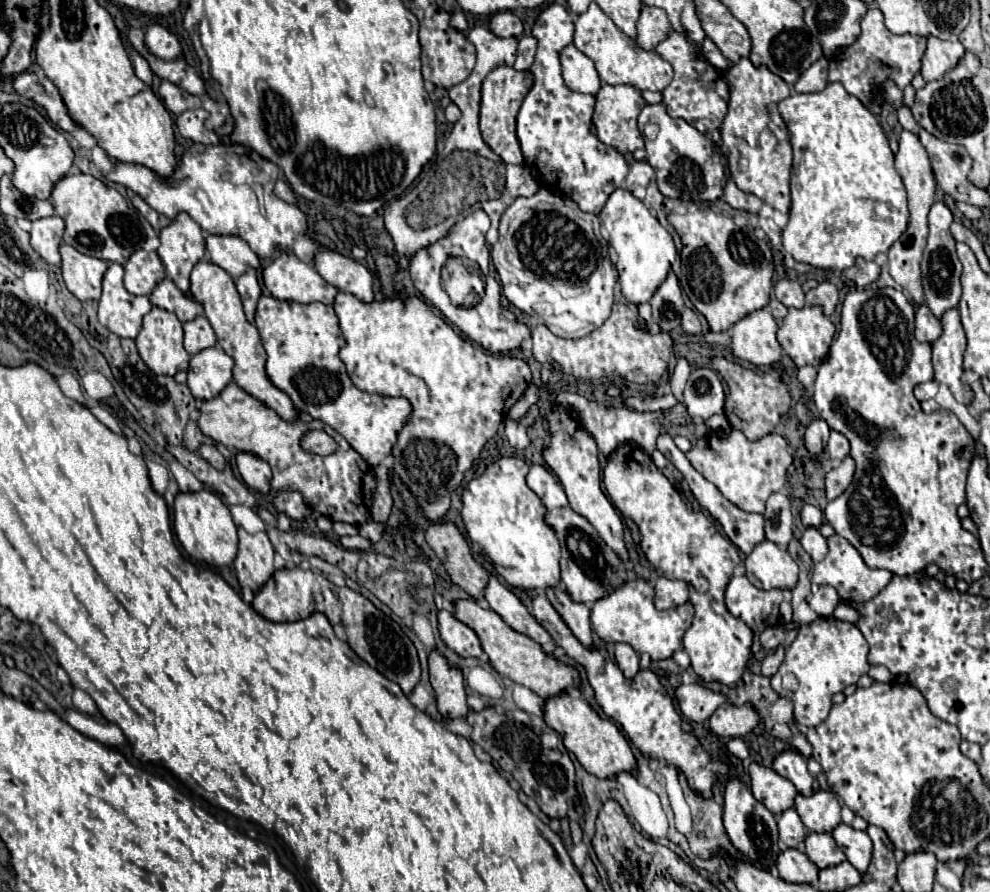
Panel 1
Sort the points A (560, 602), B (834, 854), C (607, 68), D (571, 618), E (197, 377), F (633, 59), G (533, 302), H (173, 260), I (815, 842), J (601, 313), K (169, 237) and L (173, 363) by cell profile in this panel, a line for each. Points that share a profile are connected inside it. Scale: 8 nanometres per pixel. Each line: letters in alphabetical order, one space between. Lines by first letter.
A D
B I
C F
E
G J
H K
L

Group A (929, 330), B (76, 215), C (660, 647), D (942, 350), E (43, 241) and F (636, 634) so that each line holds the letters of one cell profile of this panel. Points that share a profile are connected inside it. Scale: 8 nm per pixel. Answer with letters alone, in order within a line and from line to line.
A
B
C F
D
E

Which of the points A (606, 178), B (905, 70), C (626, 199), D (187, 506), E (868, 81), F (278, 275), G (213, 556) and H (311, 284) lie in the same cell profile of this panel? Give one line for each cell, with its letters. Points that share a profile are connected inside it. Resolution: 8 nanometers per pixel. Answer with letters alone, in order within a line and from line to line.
A
B E
C
D G
F H

